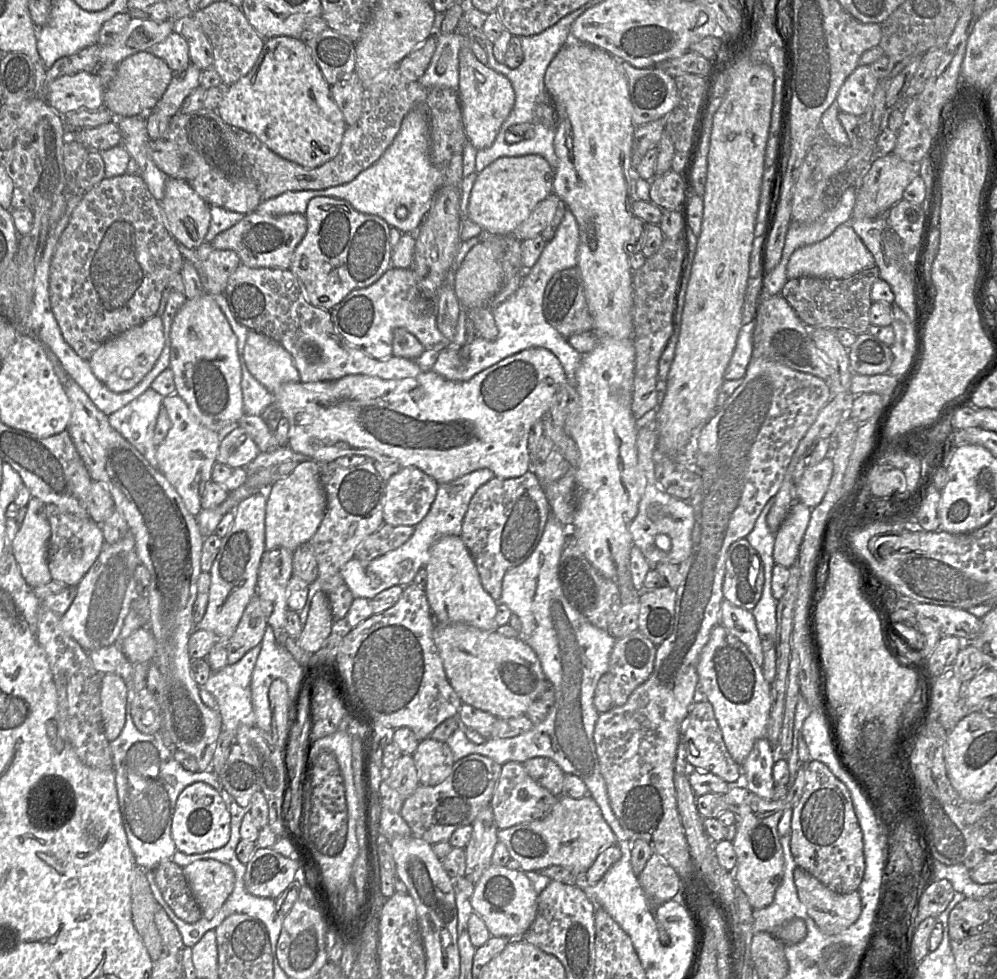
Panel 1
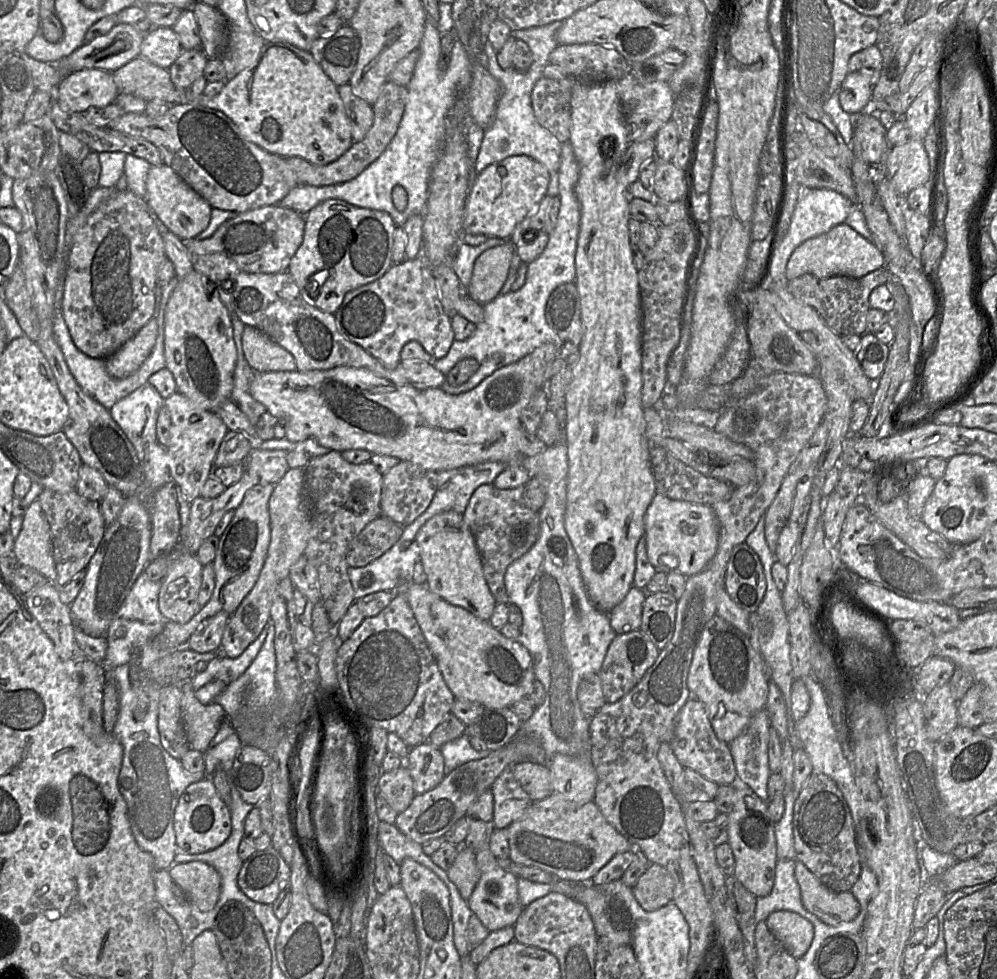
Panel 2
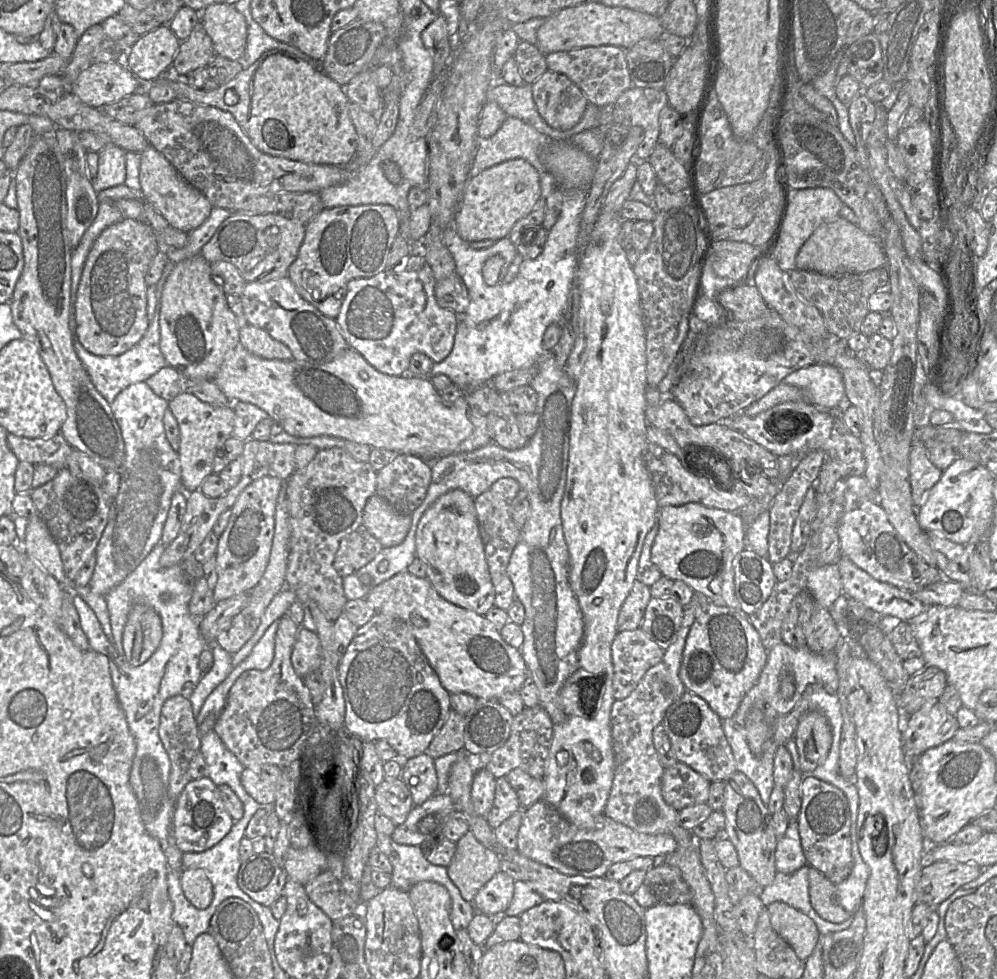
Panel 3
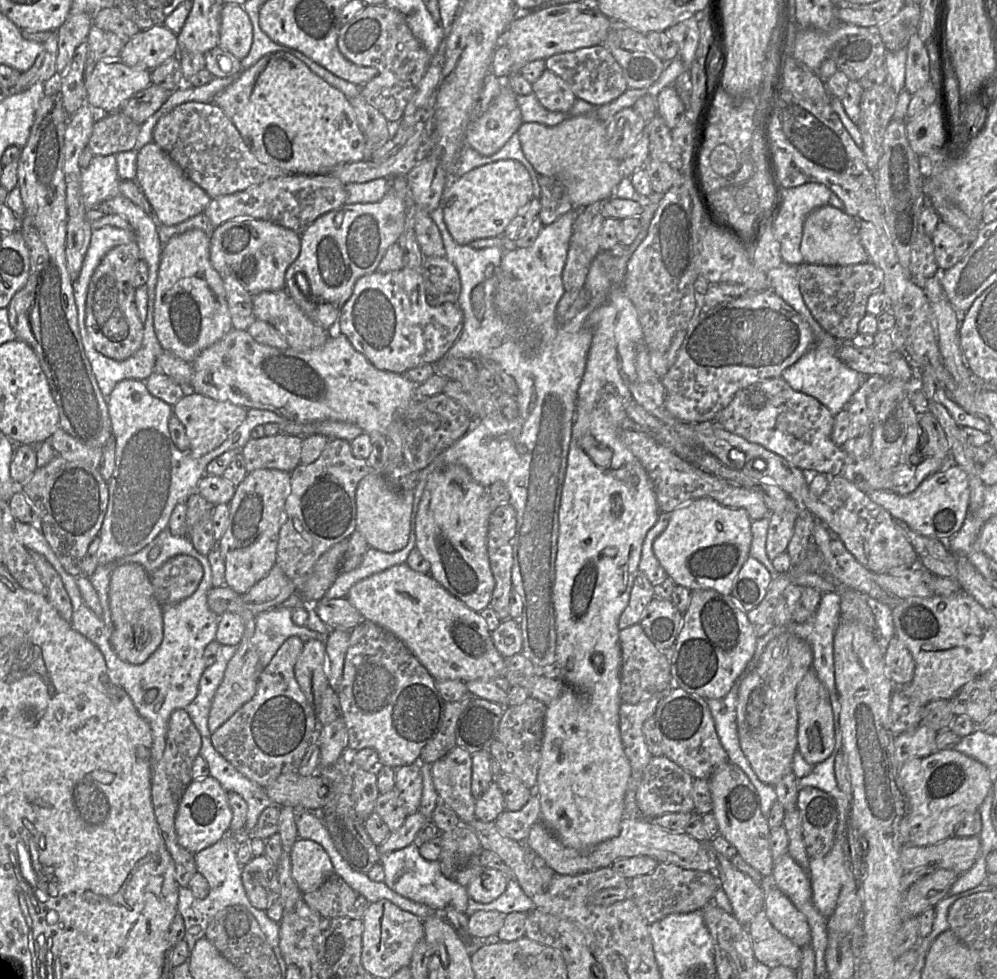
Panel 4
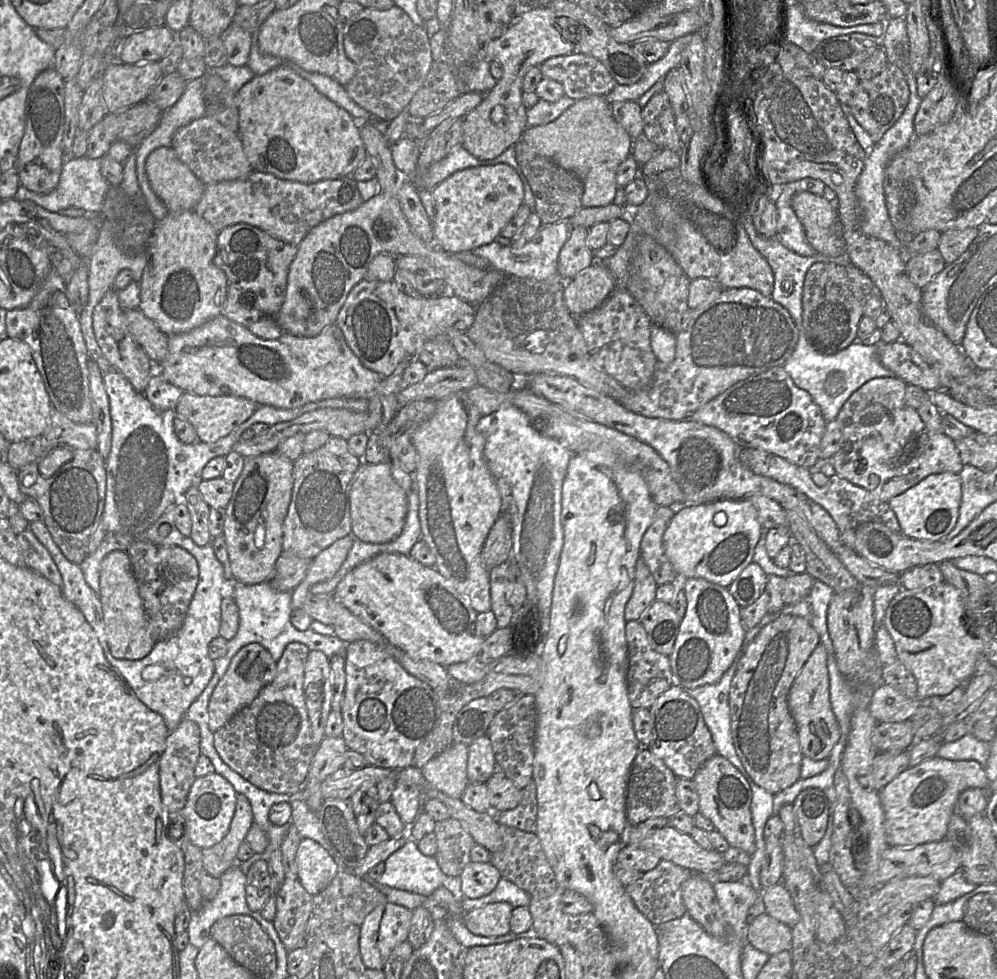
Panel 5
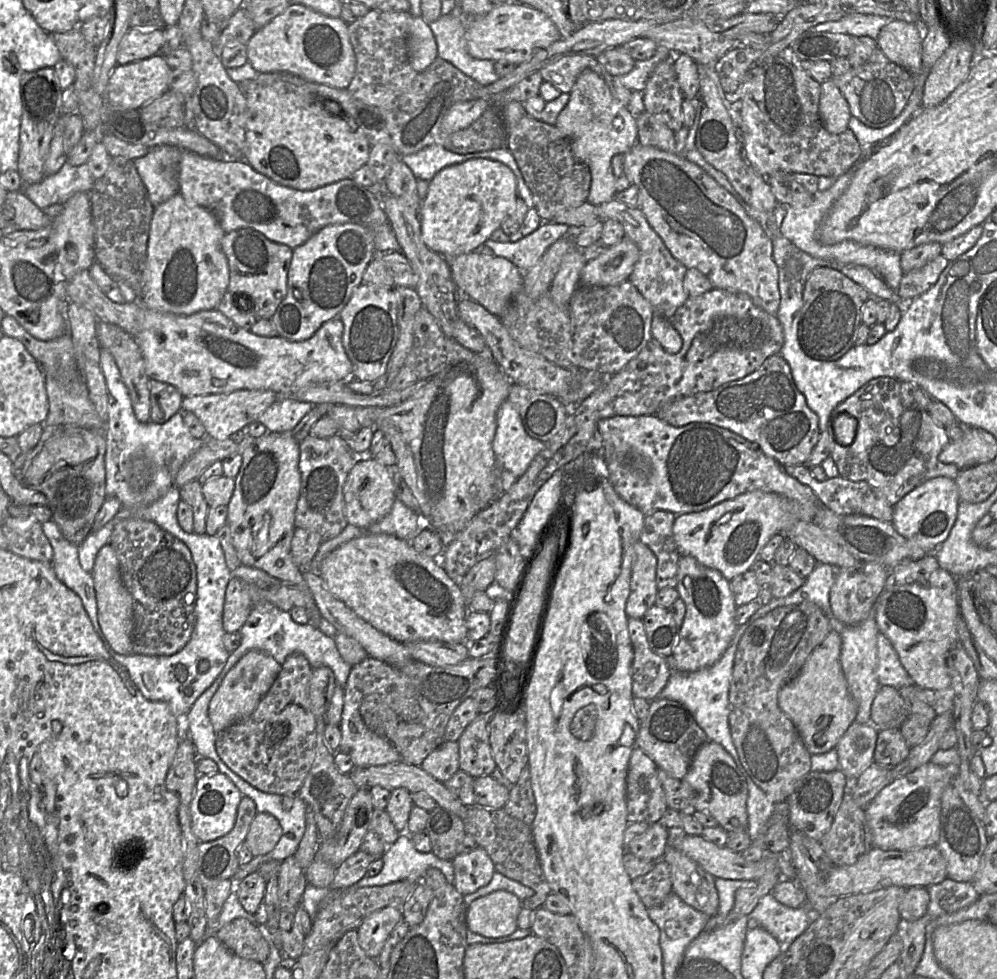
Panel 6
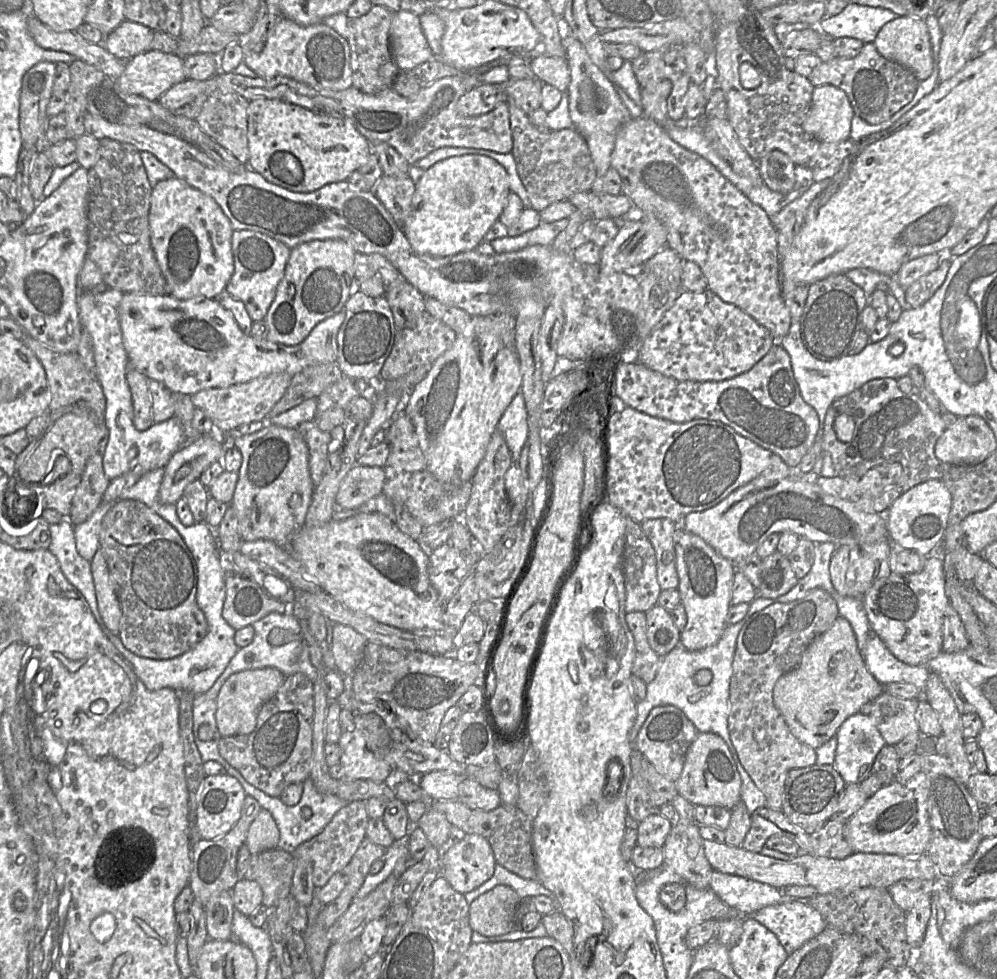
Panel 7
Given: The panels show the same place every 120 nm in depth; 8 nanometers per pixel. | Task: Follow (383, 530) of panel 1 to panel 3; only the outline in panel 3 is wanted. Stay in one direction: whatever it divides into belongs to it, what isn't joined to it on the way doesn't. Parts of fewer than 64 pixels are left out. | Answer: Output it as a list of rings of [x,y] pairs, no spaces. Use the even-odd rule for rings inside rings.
[[[362,524],[345,536],[334,557],[334,567],[346,577],[368,564],[381,550],[382,545]]]

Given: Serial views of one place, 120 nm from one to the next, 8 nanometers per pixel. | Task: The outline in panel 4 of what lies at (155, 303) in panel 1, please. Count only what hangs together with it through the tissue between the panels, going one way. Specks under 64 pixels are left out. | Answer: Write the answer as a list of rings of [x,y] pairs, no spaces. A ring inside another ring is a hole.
[[[136,240],[110,250],[95,269],[88,287],[85,325],[95,349],[102,355],[122,361],[141,347],[144,324],[140,321],[132,285],[134,270],[140,260]]]

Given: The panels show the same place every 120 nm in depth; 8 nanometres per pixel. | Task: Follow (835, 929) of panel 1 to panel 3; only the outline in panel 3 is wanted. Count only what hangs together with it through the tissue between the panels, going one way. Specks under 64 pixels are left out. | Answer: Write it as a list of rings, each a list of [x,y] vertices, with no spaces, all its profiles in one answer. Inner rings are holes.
[[[813,867],[808,871],[808,883],[810,903],[822,919],[842,923],[852,916],[839,904],[836,885]]]

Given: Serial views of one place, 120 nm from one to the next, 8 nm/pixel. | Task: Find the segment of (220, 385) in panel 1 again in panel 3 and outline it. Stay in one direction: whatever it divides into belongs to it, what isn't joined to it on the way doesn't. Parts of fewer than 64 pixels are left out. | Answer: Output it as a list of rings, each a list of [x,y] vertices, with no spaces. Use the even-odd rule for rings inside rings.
[[[200,254],[191,258],[185,259],[177,263],[170,275],[168,276],[163,291],[161,311],[159,316],[160,323],[160,349],[165,357],[168,365],[176,368],[183,379],[207,379],[214,380],[219,371],[226,354],[240,344],[240,329],[237,326],[236,318],[228,307],[223,288],[213,279],[210,263],[205,260]]]

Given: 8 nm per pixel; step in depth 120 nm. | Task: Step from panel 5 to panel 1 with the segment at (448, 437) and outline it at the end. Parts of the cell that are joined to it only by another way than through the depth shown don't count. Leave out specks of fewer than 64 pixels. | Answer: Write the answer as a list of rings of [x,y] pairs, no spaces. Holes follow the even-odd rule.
[[[449,535],[437,540],[429,550],[429,559],[424,566],[427,574],[424,591],[435,622],[465,623],[480,630],[496,630],[497,601],[484,589],[475,561],[461,536]]]

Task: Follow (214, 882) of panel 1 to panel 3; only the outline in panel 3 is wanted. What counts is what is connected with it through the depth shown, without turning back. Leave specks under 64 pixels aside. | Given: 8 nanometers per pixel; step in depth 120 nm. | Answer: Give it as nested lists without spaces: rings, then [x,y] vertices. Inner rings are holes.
[[[184,868],[180,872],[185,897],[198,909],[206,909],[214,897],[213,885],[201,868]]]

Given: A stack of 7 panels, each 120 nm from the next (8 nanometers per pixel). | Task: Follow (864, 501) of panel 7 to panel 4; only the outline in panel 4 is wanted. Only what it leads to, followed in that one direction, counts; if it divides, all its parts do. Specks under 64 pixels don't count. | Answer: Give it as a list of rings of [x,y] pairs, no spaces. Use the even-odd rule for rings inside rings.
[[[879,375],[868,376],[843,408],[849,413],[850,426],[848,440],[841,446],[845,453],[845,462],[839,475],[854,483],[865,493],[873,490],[890,490],[899,495],[907,495],[915,491],[927,477],[944,469],[949,464],[954,464],[954,462],[951,460],[951,455],[947,459],[927,457],[920,462],[919,454],[926,448],[927,437],[919,424],[918,414],[910,402],[909,396],[905,396],[903,399],[903,410],[906,418],[907,434],[899,463],[893,469],[881,469],[878,466],[873,459],[871,450],[872,424],[867,399],[870,394],[883,387],[886,381],[885,378]]]

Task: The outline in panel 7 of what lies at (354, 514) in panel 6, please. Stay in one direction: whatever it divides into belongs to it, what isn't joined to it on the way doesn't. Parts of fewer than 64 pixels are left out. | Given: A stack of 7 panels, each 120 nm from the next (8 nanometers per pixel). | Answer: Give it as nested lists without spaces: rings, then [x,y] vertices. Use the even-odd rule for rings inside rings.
[[[356,464],[341,482],[336,503],[343,509],[355,509],[383,491],[385,472],[381,467]]]

